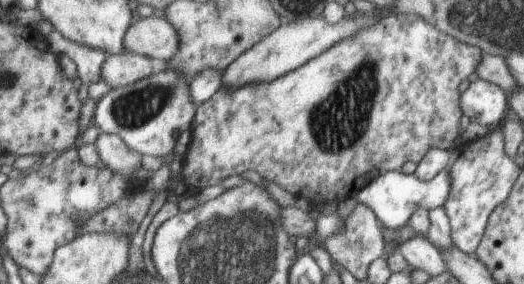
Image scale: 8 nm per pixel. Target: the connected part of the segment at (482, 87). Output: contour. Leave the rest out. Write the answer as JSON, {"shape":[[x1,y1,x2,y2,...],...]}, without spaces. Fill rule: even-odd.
{"shape":[[482,79,471,82,459,100,464,116,490,129,500,124,508,108,508,96,505,90,493,82]]}

